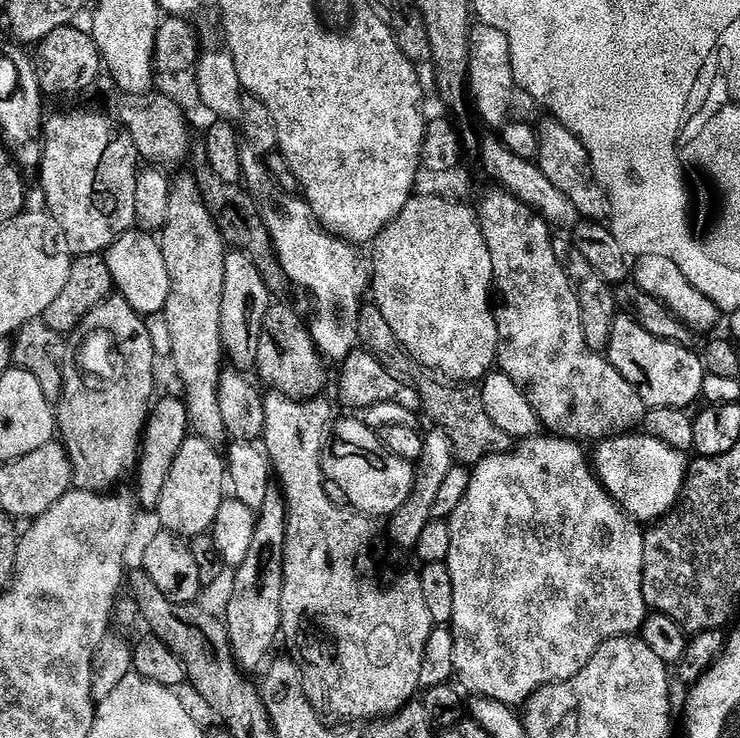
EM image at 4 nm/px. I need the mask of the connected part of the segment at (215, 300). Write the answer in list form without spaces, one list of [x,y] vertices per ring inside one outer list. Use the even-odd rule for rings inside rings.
[[[177,183],[170,198],[170,214],[166,214],[166,226],[159,233],[162,258],[166,258],[166,270],[170,272],[170,292],[163,314],[170,330],[172,355],[170,363],[176,367],[176,376],[184,387],[182,399],[188,408],[188,423],[191,431],[201,440],[220,446],[228,431],[222,422],[222,410],[218,407],[218,382],[226,357],[222,344],[221,305],[222,284],[225,281],[226,245],[214,218],[210,218],[199,191],[192,185]]]

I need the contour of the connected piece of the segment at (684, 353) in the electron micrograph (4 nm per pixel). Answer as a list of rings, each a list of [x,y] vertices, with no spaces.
[[[617,315],[614,330],[610,334],[606,359],[613,364],[634,386],[634,390],[642,398],[648,408],[683,408],[691,409],[695,400],[701,399],[703,380],[706,375],[701,357],[691,347],[675,340],[654,338],[654,334],[646,334],[638,322],[629,316]]]

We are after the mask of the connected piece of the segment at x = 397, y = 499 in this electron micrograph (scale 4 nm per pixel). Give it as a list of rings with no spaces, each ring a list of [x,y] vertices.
[[[356,418],[356,420],[340,420],[337,419],[334,424],[334,432],[336,428],[336,441],[331,444],[327,450],[321,451],[320,453],[320,470],[325,481],[331,482],[333,480],[336,483],[336,488],[341,492],[342,495],[348,499],[347,507],[349,509],[355,510],[357,513],[363,514],[369,518],[375,518],[375,516],[384,516],[384,518],[390,518],[401,506],[404,505],[406,501],[410,498],[410,494],[412,493],[412,485],[416,483],[416,468],[413,465],[406,463],[404,460],[400,458],[394,458],[394,454],[390,454],[387,450],[382,446],[382,442],[380,441],[379,435],[375,431],[372,431],[367,428],[364,424],[363,419]]]

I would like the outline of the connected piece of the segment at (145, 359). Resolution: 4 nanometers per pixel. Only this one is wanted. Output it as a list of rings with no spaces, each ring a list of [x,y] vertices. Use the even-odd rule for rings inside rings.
[[[113,294],[98,305],[84,319],[84,323],[77,326],[67,337],[64,350],[64,389],[60,395],[60,403],[55,409],[56,426],[59,439],[64,448],[68,451],[68,457],[72,463],[72,482],[77,489],[95,492],[97,494],[111,493],[111,488],[115,484],[120,484],[124,479],[131,477],[135,473],[136,465],[140,459],[140,446],[144,435],[144,427],[148,424],[148,414],[150,405],[153,403],[154,395],[152,391],[156,388],[156,376],[152,373],[152,362],[157,359],[154,352],[154,346],[151,345],[150,333],[145,324],[145,317],[139,312],[135,312],[119,294]]]

